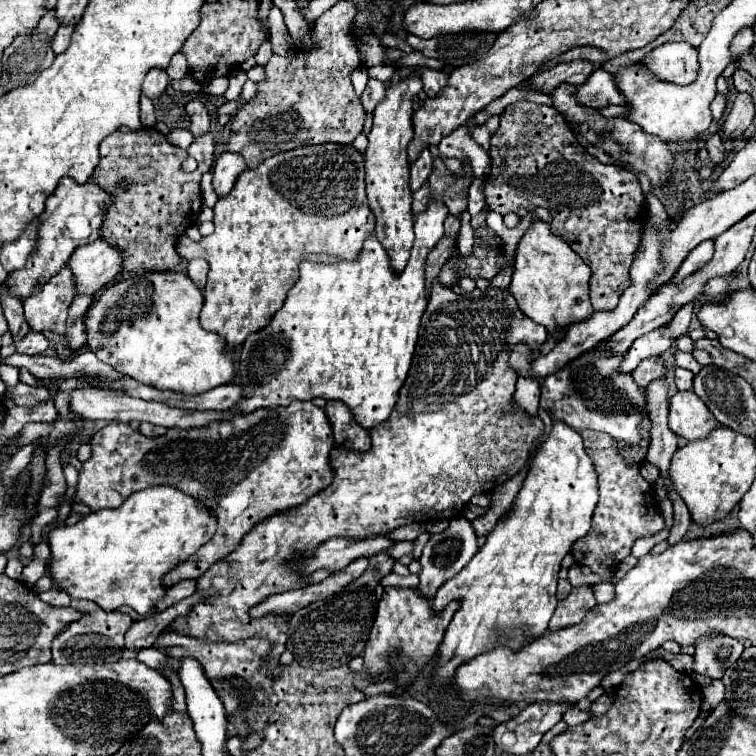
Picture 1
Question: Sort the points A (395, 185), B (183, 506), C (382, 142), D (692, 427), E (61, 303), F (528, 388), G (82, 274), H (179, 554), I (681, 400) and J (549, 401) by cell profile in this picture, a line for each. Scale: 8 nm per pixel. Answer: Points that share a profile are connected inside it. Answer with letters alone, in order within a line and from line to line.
A C
B H
D I
E
F
G
J

